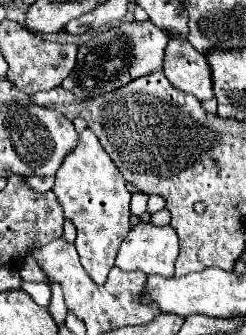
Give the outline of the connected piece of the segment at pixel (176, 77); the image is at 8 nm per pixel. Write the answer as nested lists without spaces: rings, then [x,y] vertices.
[[[188,39],[168,41],[164,51],[164,75],[176,89],[198,97],[200,101],[214,97],[210,65],[200,51],[190,47]]]

